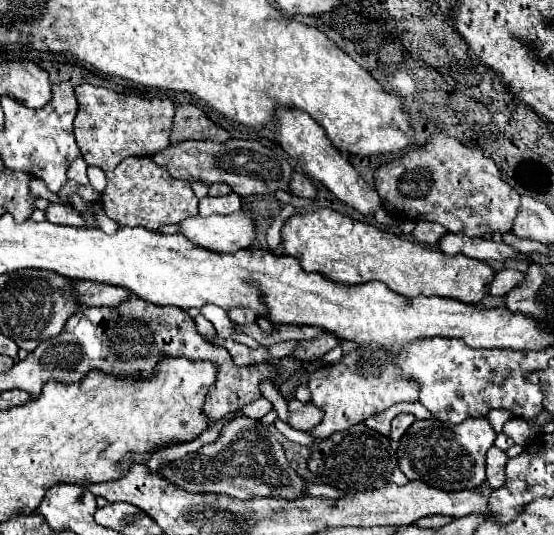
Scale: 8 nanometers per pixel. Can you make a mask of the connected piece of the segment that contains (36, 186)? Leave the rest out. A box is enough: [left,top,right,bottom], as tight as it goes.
[29,177,66,203]

